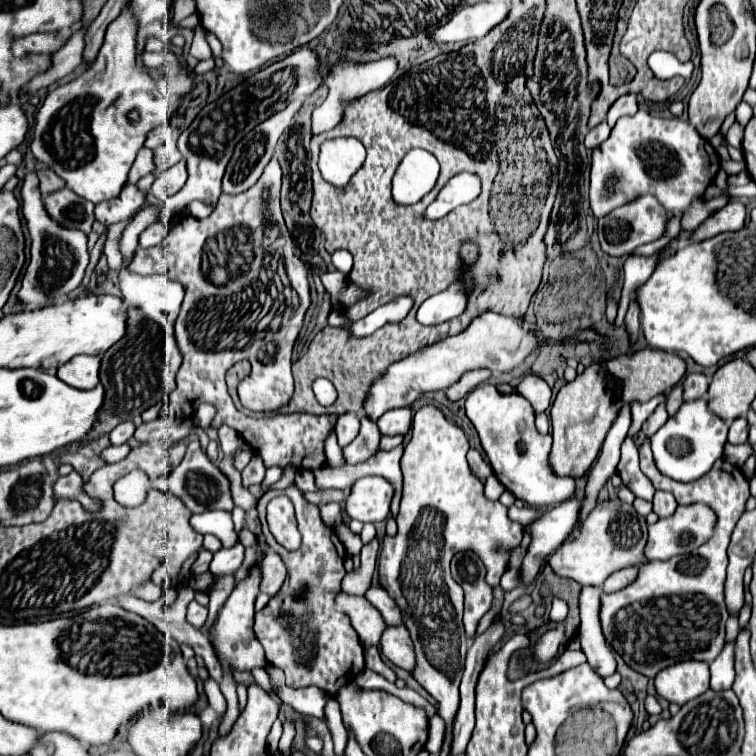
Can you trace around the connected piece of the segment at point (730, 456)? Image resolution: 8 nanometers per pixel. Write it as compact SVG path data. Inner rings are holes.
M727 442L723 454L728 461L734 461L738 467L742 467L744 461L752 455L752 447L748 443L744 443L744 445L730 445Z

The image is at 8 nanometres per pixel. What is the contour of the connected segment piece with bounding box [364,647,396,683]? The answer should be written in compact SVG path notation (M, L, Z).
M376 647L366 649L364 655L366 655L366 667L368 667L368 669L372 669L374 673L386 677L386 679L392 681L392 683L396 681L396 673L394 673L394 671L388 671L388 667L384 665L384 661L382 661L382 657L380 657L380 651L378 651Z

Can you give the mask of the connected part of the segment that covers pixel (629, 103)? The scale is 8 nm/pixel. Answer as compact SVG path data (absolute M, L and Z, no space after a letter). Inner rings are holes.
M622 95L620 99L614 101L614 105L610 107L610 115L608 115L608 125L612 127L620 117L624 115L634 115L638 111L638 103L636 103L636 95Z

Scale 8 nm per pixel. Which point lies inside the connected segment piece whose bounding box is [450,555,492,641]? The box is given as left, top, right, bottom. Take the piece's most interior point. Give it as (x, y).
(468, 570)

